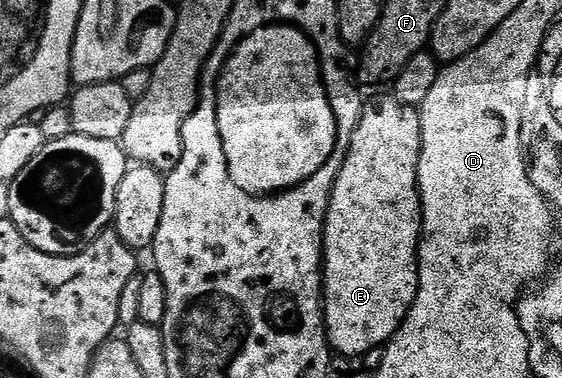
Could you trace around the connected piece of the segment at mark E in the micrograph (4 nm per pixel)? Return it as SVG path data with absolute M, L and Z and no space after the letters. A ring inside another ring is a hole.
M388 94L381 100L369 99L364 106L364 113L358 122L358 130L354 130L352 141L350 142L350 150L346 154L346 162L342 166L342 170L338 174L338 178L334 182L334 190L330 194L330 206L326 214L326 222L324 223L324 325L328 331L328 343L339 355L349 358L363 358L367 356L370 350L387 345L392 339L392 335L402 326L402 322L406 318L406 314L414 306L416 295L418 294L418 286L420 285L420 242L424 231L424 207L420 204L420 183L418 182L418 162L420 161L420 151L422 150L422 126L420 125L420 113L411 104L404 104L397 100L395 95Z

